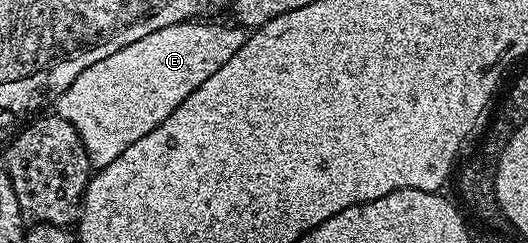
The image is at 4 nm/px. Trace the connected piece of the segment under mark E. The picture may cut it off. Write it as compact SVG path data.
M197 19L162 27L162 31L154 31L154 35L146 35L146 39L138 39L138 43L130 43L130 47L122 47L122 51L114 51L114 55L106 55L106 59L98 59L98 63L86 67L86 71L82 71L82 75L56 98L55 112L76 128L93 166L114 163L130 143L138 143L142 135L150 135L150 131L171 115L190 91L202 87L202 83L206 83L206 79L210 79L210 75L214 75L214 71L218 71L218 67L222 67L222 63L226 63L248 38L248 33L240 27L231 29L228 25L204 24L208 23Z

